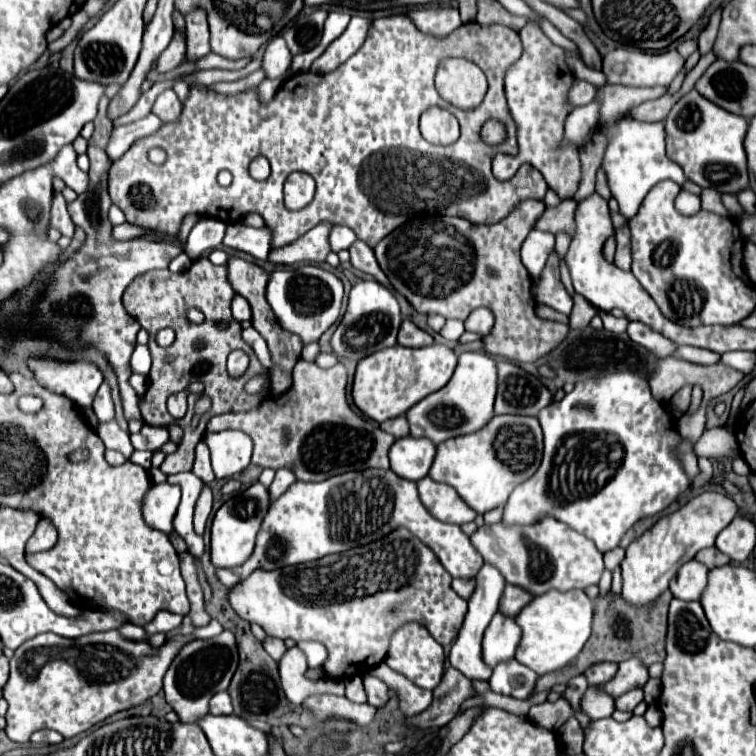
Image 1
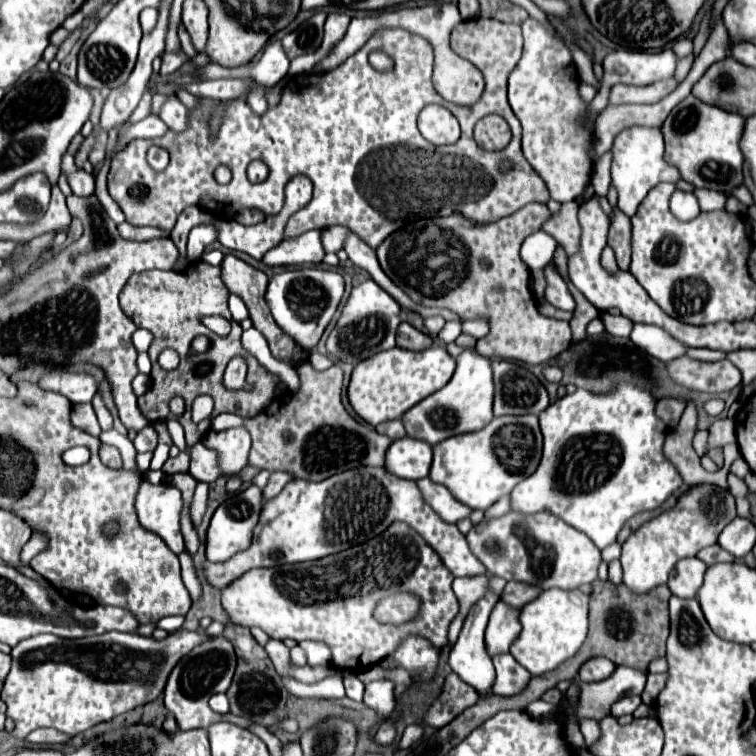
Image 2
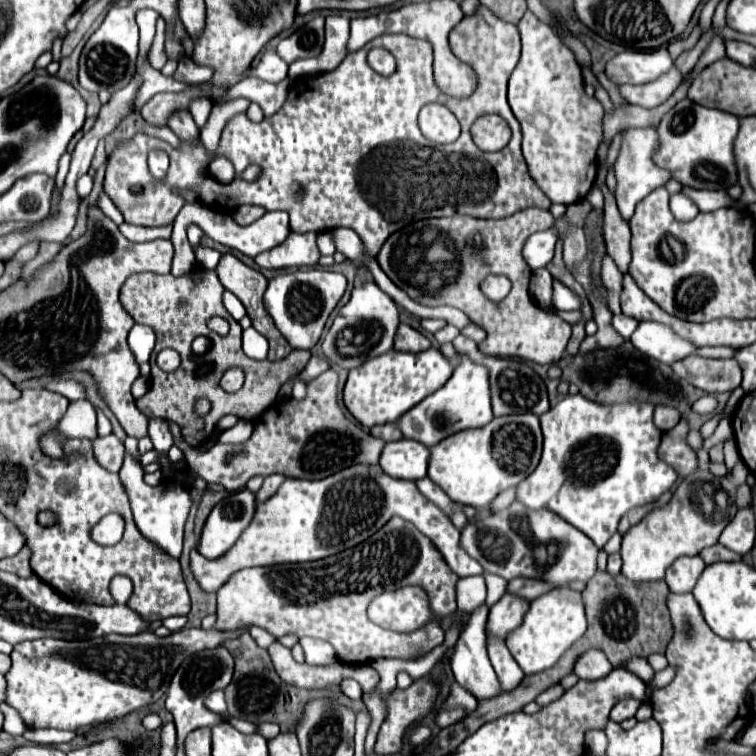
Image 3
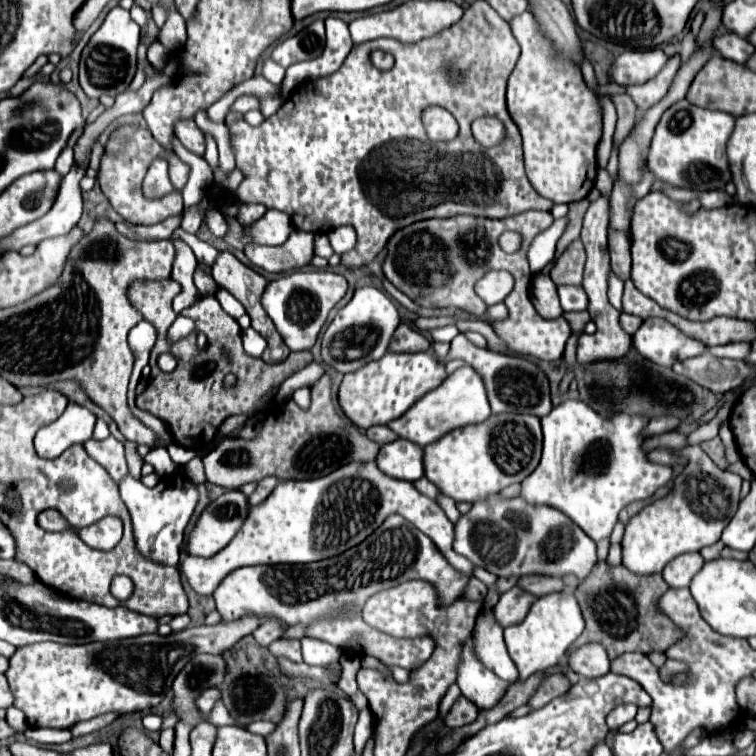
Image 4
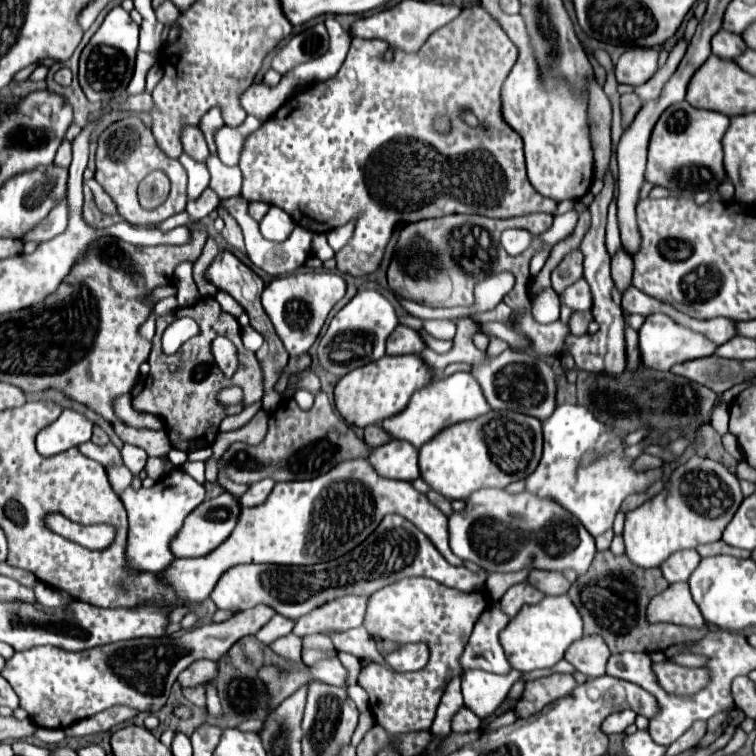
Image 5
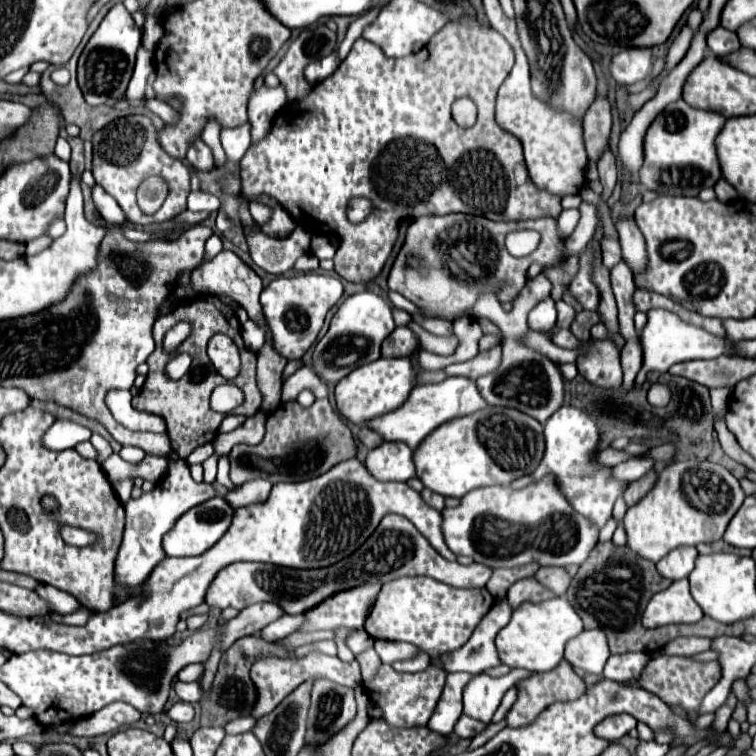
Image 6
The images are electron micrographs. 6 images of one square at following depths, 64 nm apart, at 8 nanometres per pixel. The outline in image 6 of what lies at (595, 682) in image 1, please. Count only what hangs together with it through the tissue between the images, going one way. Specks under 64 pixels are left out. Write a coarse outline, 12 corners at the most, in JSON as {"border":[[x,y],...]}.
{"border":[[582,630],[566,644],[564,658],[574,668],[602,674],[606,636]]}

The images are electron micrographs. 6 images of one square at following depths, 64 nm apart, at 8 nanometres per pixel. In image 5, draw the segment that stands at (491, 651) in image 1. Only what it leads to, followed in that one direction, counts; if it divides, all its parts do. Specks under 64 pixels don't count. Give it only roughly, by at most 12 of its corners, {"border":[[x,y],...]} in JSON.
{"border":[[526,582],[514,584],[500,600],[508,616],[546,594]]}

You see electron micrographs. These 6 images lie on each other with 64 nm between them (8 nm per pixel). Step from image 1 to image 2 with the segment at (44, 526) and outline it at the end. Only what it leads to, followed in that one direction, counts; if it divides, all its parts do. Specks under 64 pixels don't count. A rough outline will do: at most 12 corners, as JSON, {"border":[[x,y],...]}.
{"border":[[40,534],[22,548],[22,564],[28,566],[34,554],[44,550],[44,538]]}

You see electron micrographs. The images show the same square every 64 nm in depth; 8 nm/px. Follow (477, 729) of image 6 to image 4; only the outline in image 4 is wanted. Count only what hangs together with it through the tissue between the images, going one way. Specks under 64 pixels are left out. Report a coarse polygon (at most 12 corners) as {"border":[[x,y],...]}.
{"border":[[464,696],[446,716],[448,728],[474,722],[478,710]]}

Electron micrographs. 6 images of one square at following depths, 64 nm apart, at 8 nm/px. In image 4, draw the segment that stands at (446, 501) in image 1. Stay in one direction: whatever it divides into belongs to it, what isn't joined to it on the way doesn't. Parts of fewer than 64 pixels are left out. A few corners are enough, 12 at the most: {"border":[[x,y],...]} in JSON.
{"border":[[428,478],[414,482],[418,492],[432,500],[440,494]]}

